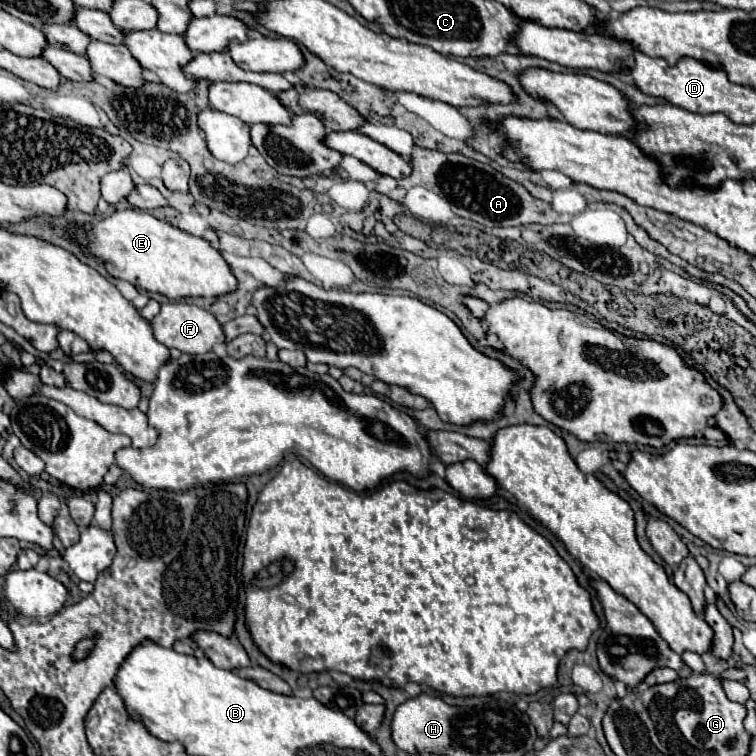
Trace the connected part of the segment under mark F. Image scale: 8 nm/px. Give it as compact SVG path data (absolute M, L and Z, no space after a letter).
M186 302L162 304L160 314L150 324L152 324L154 336L160 344L164 344L166 348L178 348L180 352L186 352L186 354L206 354L214 348L214 344L226 342L222 326L214 318L214 314L200 306L186 304Z

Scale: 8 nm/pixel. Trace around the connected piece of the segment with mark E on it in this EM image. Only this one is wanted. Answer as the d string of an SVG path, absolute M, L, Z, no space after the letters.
M116 210L92 226L90 234L70 232L70 238L86 244L106 264L106 270L134 286L164 294L170 300L188 296L224 296L238 290L238 280L222 252L208 240L192 236L144 210Z

